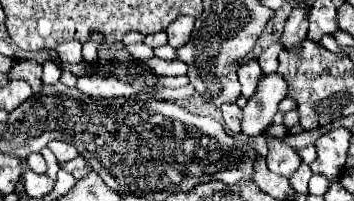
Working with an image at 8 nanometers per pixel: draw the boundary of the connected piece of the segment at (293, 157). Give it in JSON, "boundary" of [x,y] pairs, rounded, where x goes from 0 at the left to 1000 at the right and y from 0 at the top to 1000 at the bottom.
{"boundary":[[[746,647],[746,677],[757,687],[757,766],[751,766],[757,836],[791,876],[808,876],[808,886],[825,876],[836,856],[836,826],[847,826],[847,786],[831,756],[831,736],[751,667],[751,647]]]}

